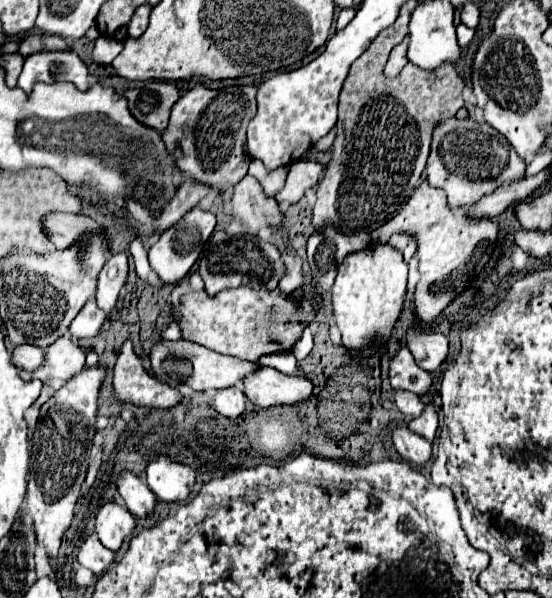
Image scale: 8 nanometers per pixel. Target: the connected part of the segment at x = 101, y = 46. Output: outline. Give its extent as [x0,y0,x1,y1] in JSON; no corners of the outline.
[92,37,122,65]

